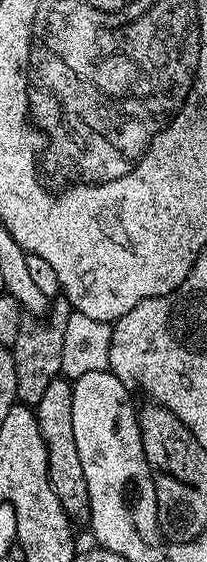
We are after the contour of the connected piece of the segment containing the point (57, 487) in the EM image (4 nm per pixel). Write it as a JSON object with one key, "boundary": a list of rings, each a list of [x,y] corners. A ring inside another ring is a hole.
{"boundary":[[[58,375],[54,381],[47,383],[47,391],[43,391],[43,399],[39,399],[35,412],[39,423],[39,435],[43,435],[43,443],[47,447],[47,475],[51,491],[55,491],[55,499],[59,499],[67,516],[71,519],[85,519],[89,516],[87,479],[83,475],[83,462],[79,460],[79,450],[75,448],[75,427],[71,424],[72,398],[72,384],[64,376]]]}

